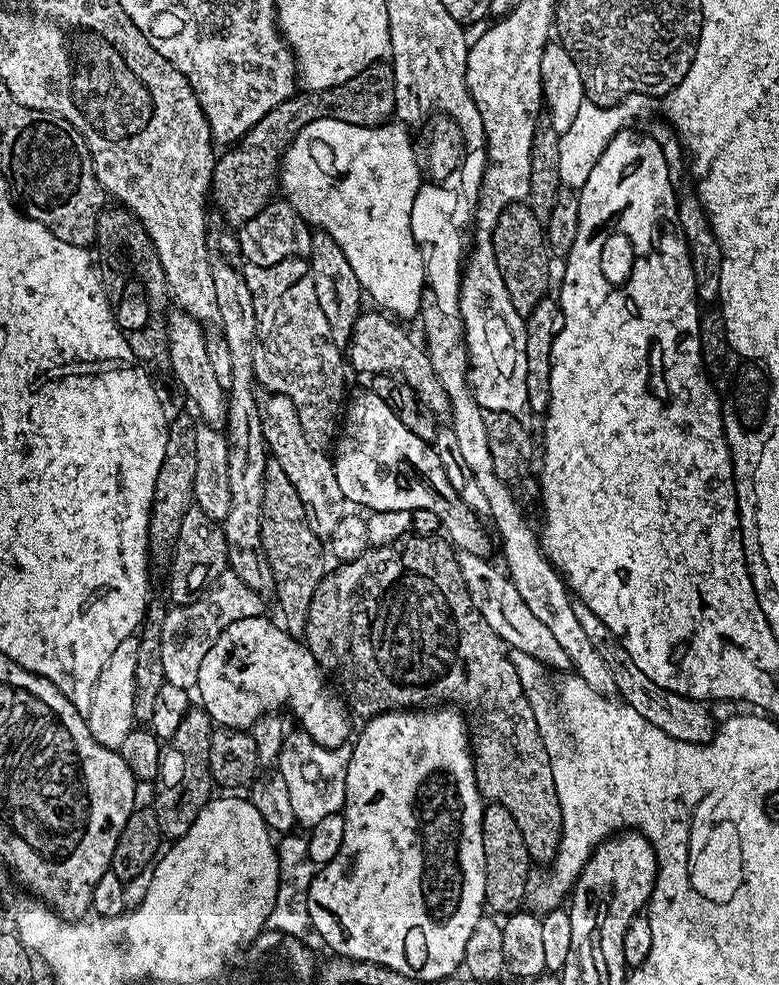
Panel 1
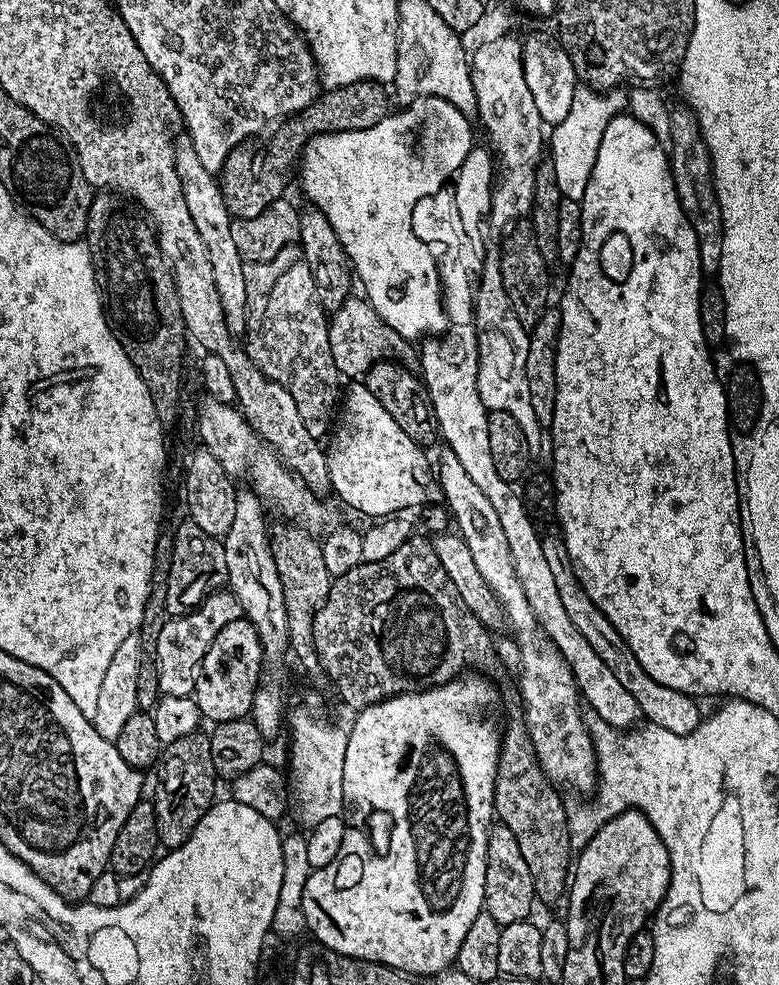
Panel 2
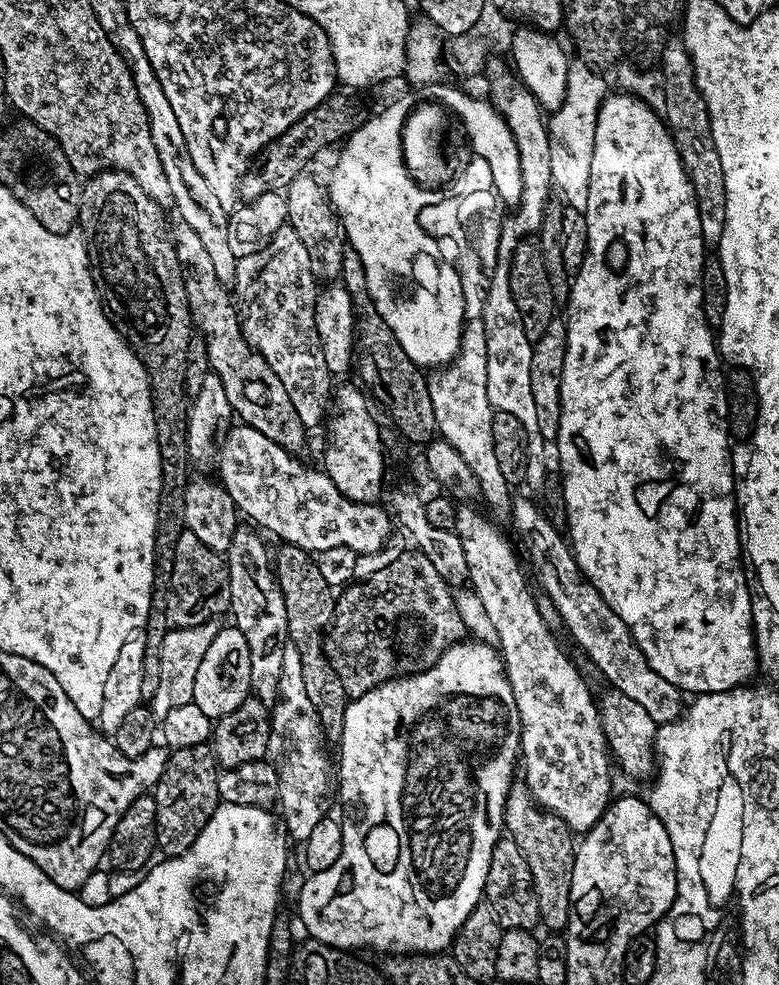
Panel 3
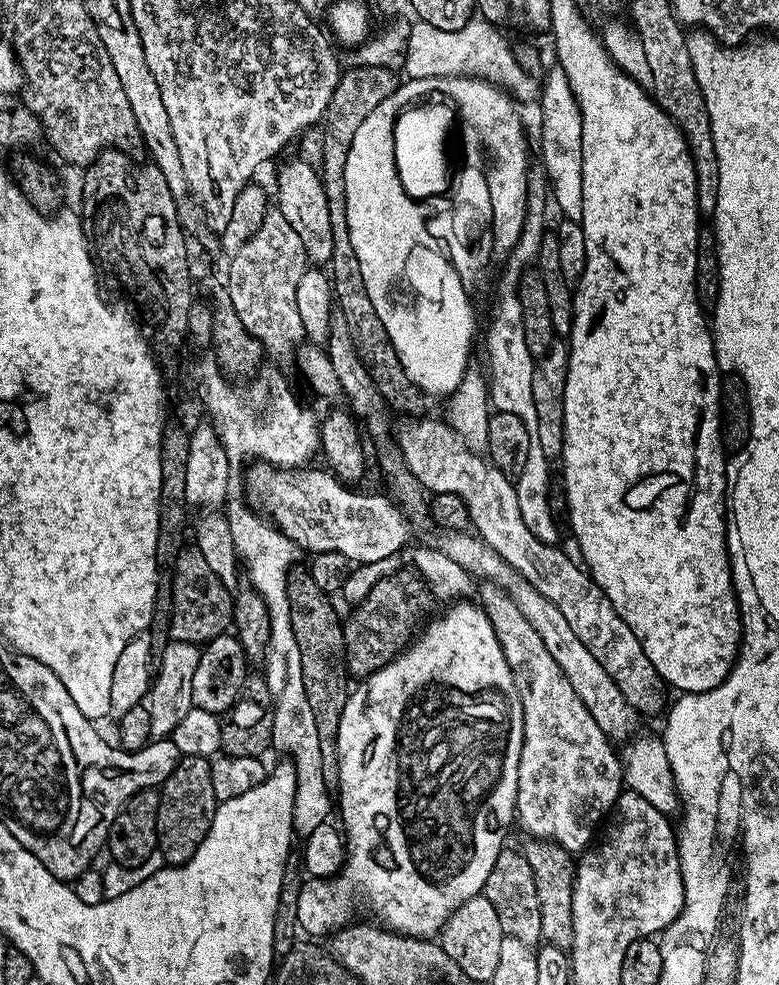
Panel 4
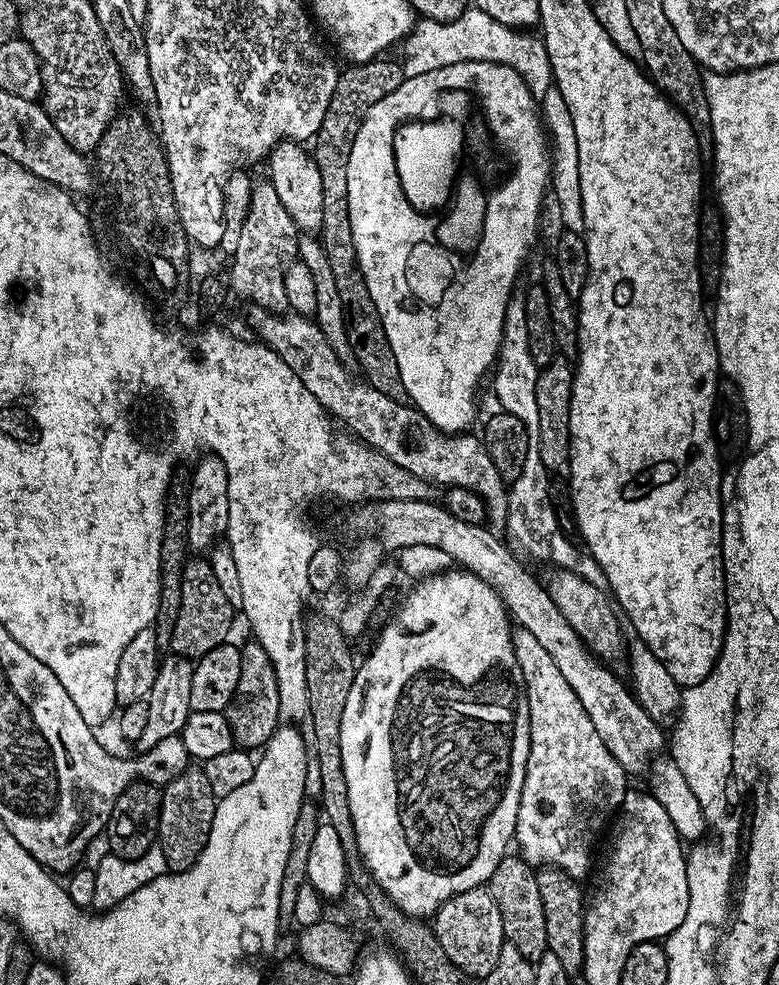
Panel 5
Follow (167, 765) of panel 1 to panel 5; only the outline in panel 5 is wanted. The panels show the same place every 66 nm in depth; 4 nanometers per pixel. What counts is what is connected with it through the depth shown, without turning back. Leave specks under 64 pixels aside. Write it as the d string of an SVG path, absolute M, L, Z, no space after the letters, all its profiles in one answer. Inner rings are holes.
M189 766L170 783L163 785L160 793L160 817L158 818L158 847L168 863L168 872L185 872L202 854L210 838L210 826L218 798L210 790L210 781L206 779L203 767Z

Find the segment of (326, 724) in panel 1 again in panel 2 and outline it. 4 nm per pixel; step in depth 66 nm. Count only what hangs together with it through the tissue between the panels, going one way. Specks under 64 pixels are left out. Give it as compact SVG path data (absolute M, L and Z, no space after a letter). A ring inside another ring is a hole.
M249 620L230 622L210 646L196 680L194 699L205 721L243 720L252 708L256 688L262 683L264 655L258 634Z

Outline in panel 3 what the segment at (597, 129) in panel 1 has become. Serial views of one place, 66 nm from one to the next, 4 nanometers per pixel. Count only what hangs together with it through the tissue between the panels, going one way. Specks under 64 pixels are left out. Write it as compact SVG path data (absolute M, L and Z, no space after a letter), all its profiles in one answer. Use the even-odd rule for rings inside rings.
M569 63L564 101L547 117L546 123L550 138L550 174L555 191L567 207L583 212L590 198L587 186L590 158L594 155L594 126L606 89L603 78L596 73L599 71L593 70L587 63L579 63Z

